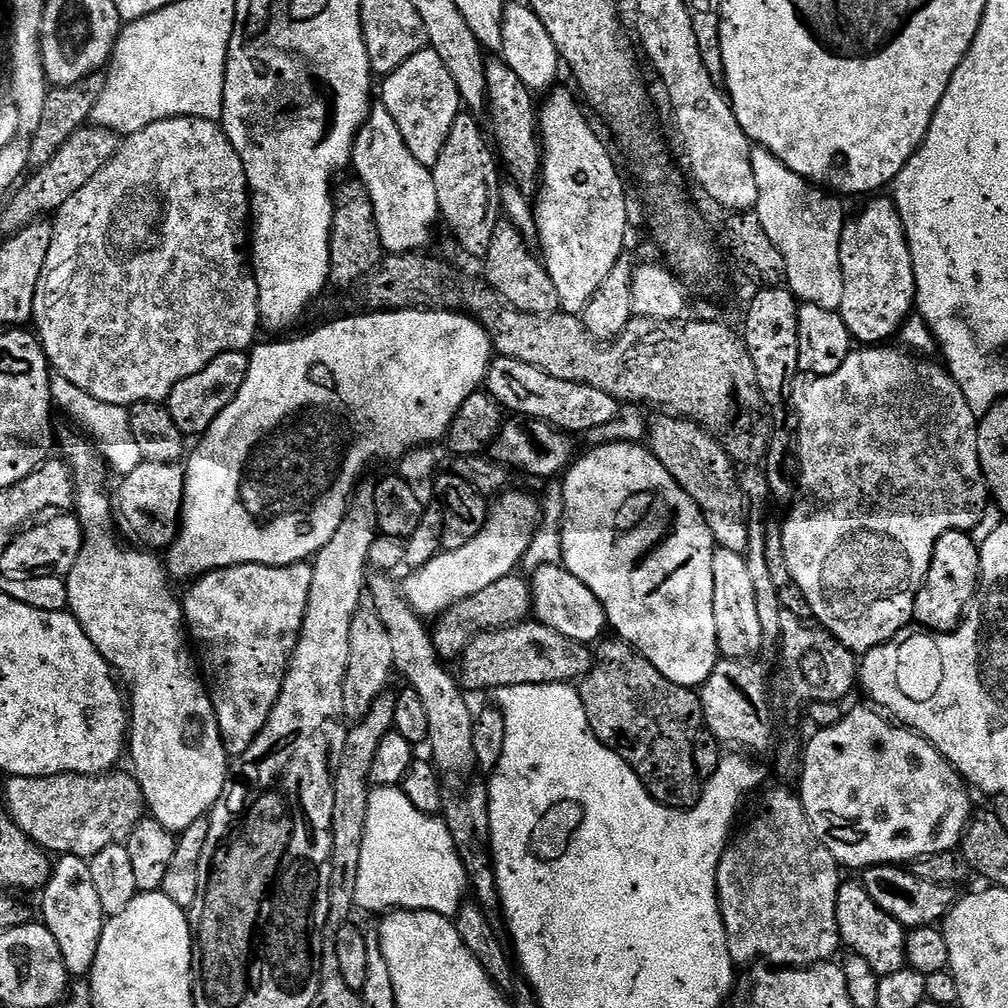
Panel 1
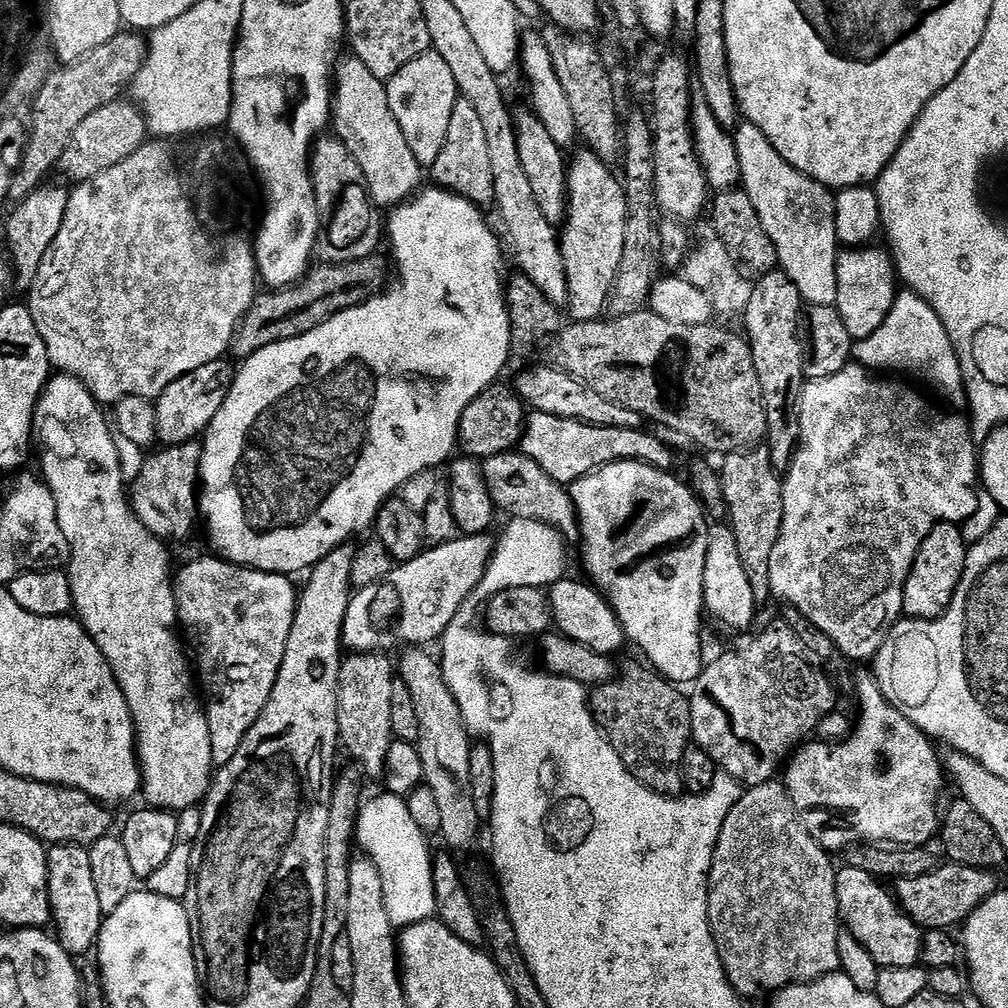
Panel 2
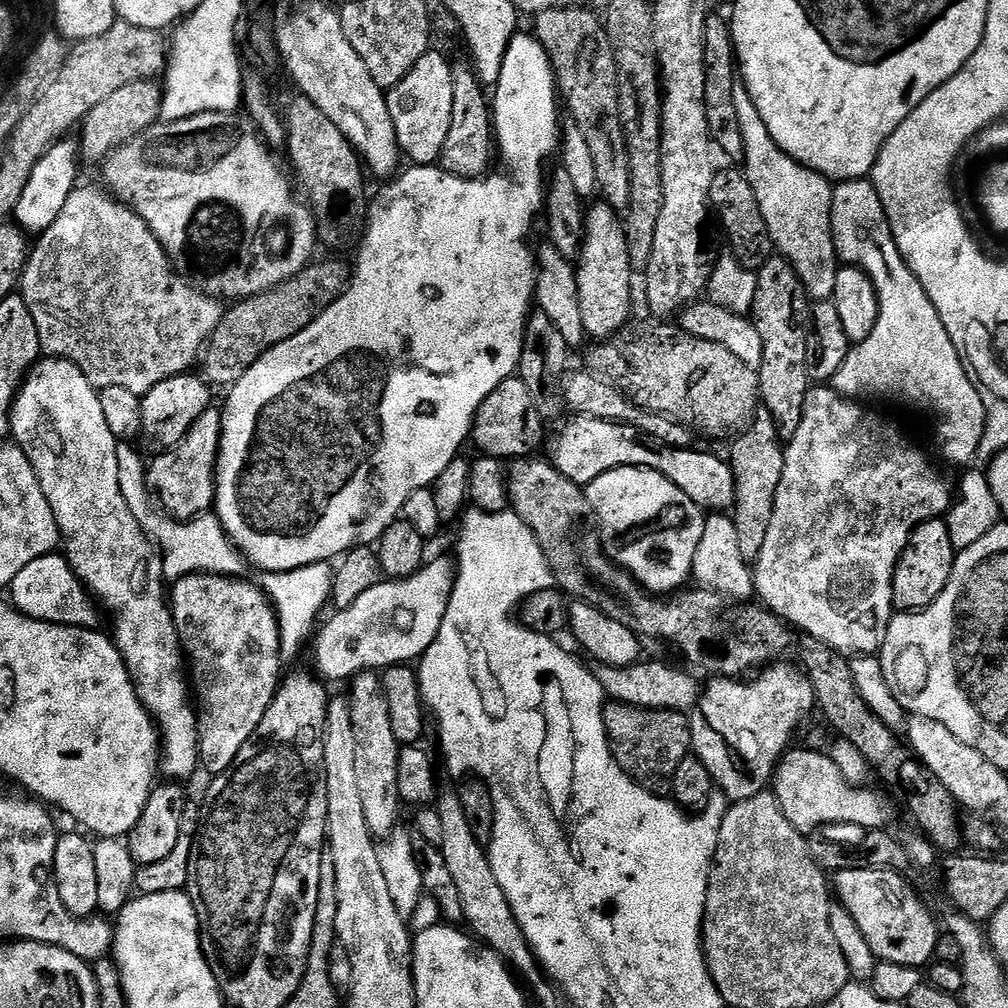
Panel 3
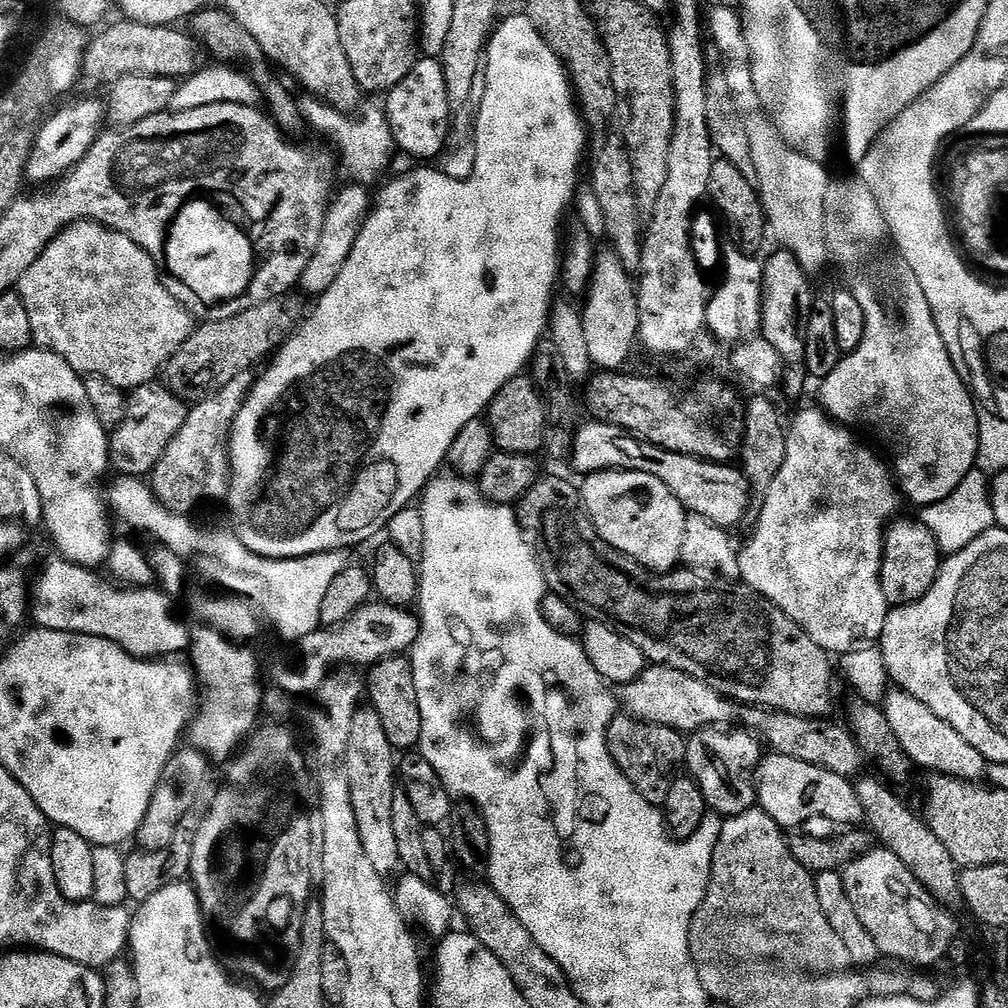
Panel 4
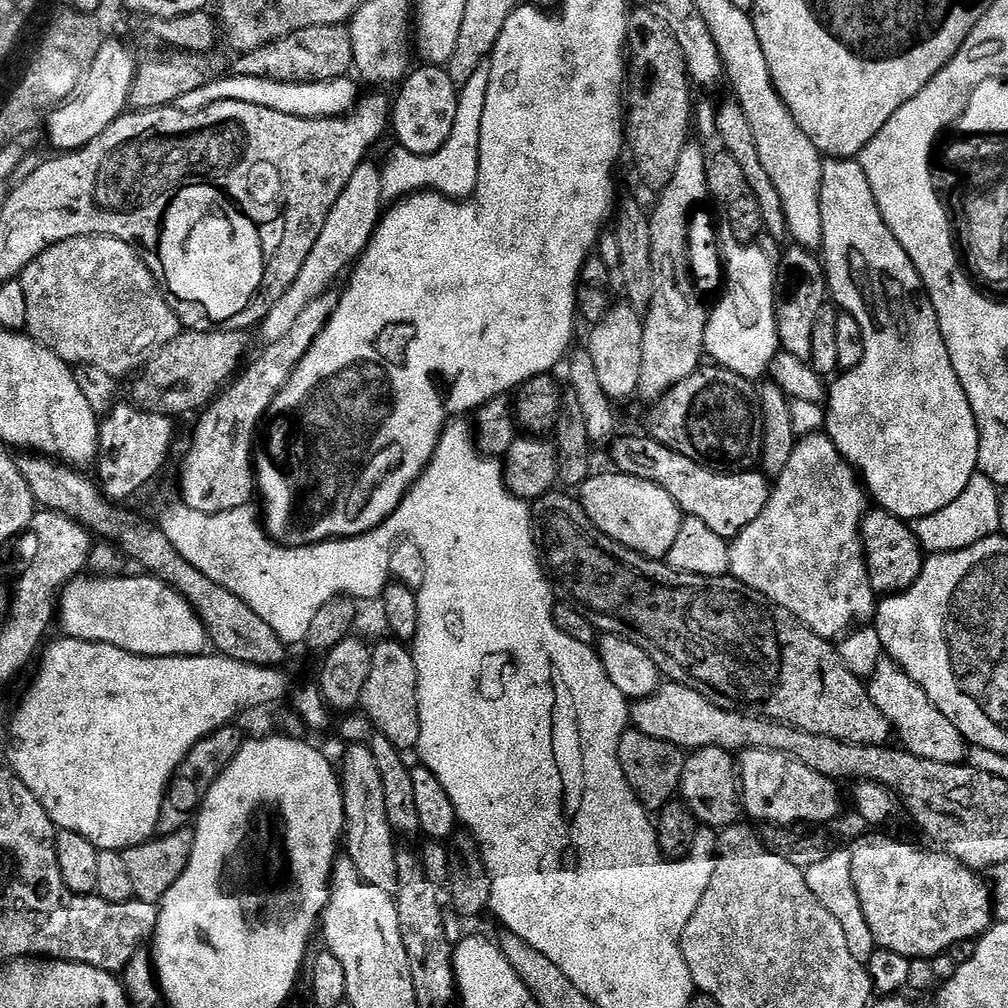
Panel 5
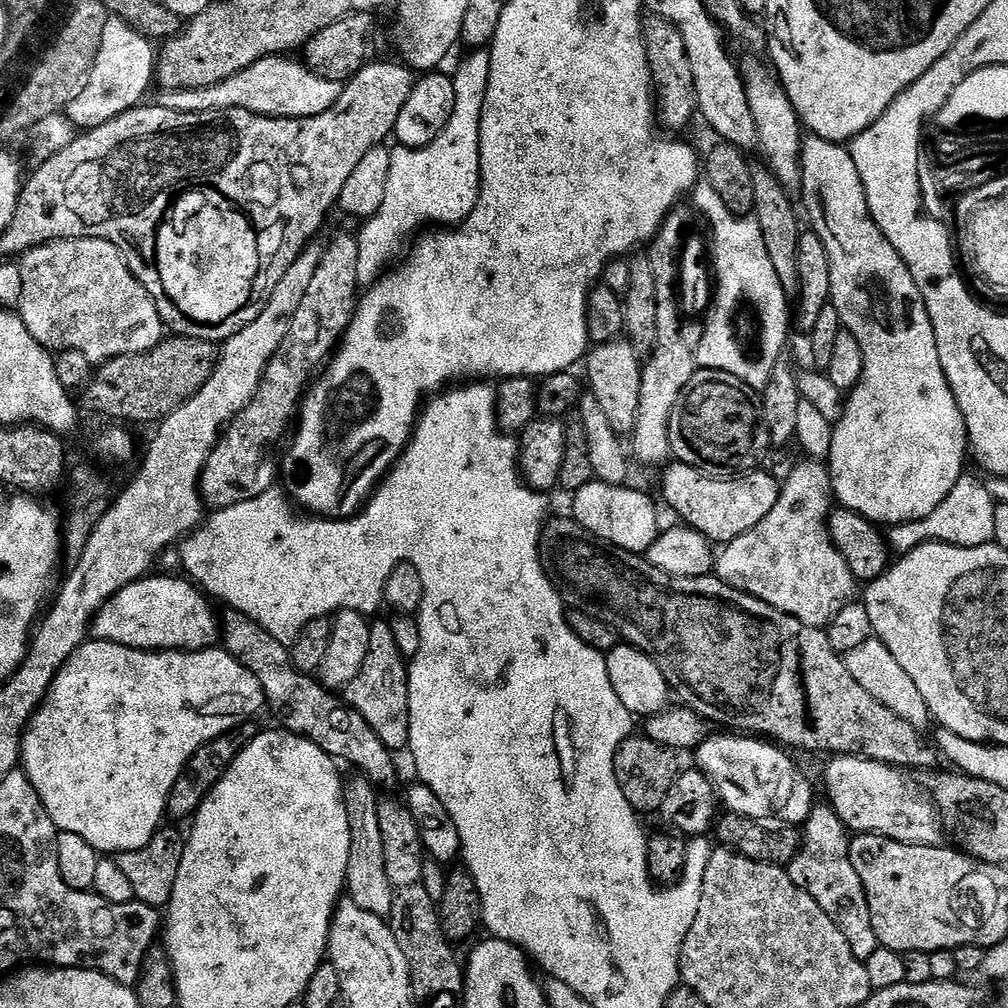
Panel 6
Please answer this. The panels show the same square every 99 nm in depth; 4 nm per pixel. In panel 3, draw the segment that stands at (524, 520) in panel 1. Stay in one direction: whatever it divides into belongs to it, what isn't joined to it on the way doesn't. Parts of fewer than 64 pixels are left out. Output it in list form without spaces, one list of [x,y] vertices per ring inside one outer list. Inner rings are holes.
[[[436,560],[433,564],[431,561],[404,580],[385,579],[370,586],[370,590],[361,594],[354,606],[333,611],[333,616],[319,625],[314,636],[317,642],[312,656],[316,659],[314,670],[319,679],[348,682],[361,672],[419,661],[434,638],[438,638],[442,618],[452,597],[453,583],[453,561]]]

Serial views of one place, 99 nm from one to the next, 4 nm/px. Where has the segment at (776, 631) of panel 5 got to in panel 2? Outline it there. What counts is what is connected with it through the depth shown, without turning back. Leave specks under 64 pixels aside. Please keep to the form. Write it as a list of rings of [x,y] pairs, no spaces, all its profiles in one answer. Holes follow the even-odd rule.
[[[520,451],[494,454],[482,462],[484,481],[490,490],[492,503],[508,518],[533,520],[555,528],[565,541],[580,540],[580,517],[576,515],[576,503],[565,485],[554,482],[538,462],[526,458]]]

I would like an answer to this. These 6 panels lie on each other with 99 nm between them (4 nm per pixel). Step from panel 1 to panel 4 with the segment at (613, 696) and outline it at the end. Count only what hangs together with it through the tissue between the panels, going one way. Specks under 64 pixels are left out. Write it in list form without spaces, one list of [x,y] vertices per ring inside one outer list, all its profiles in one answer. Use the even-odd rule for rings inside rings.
[[[618,714],[608,727],[608,749],[618,770],[646,798],[646,802],[662,806],[670,786],[674,786],[678,773],[688,759],[688,742],[685,733],[670,726],[654,726],[650,722],[638,722],[629,716]]]

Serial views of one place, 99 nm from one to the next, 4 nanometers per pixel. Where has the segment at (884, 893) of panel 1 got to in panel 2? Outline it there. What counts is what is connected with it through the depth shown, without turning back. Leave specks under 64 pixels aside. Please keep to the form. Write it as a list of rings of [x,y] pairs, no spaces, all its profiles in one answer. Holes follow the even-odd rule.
[[[944,862],[937,867],[935,872],[926,874],[922,878],[910,878],[896,880],[894,895],[901,910],[912,919],[915,924],[919,924],[921,929],[947,928],[949,930],[963,925],[986,898],[993,896],[998,891],[996,884],[997,873],[992,870],[982,868],[971,868],[961,864]]]

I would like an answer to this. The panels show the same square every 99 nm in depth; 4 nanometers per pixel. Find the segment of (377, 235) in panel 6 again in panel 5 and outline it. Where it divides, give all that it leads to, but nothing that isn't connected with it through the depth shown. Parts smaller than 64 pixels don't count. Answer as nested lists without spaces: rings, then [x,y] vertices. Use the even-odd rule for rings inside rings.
[[[486,62],[474,70],[470,80],[459,85],[458,114],[454,118],[454,130],[450,138],[438,151],[429,156],[413,156],[410,150],[396,146],[389,154],[388,161],[382,164],[382,198],[395,202],[414,192],[439,192],[454,200],[462,200],[472,195],[478,182],[480,165],[480,139],[482,138],[482,110],[486,106],[486,90],[490,86],[490,63]]]

